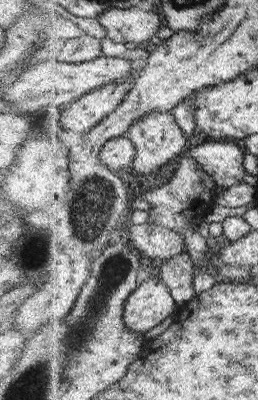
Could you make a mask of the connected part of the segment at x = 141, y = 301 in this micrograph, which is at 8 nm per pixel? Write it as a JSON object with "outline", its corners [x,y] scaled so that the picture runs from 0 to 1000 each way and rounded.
{"outline":[[[616,695],[558,698],[492,755],[484,805],[500,813],[500,825],[566,835],[632,810],[694,773],[647,708]]]}

